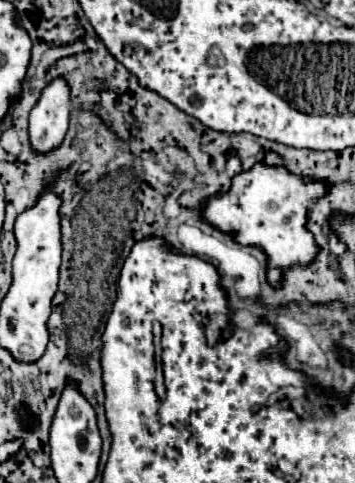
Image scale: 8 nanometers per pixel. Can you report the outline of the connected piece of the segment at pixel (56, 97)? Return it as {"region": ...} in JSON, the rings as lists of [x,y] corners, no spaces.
{"region":[[[62,78],[52,80],[30,112],[30,144],[32,150],[48,154],[56,150],[68,130],[70,88]]]}

